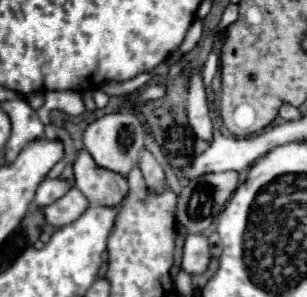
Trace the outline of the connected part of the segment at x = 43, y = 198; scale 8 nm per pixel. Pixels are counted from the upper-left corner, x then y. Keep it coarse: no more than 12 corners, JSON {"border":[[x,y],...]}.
{"border":[[43,180],[35,192],[37,208],[53,204],[65,196],[73,184]]}

